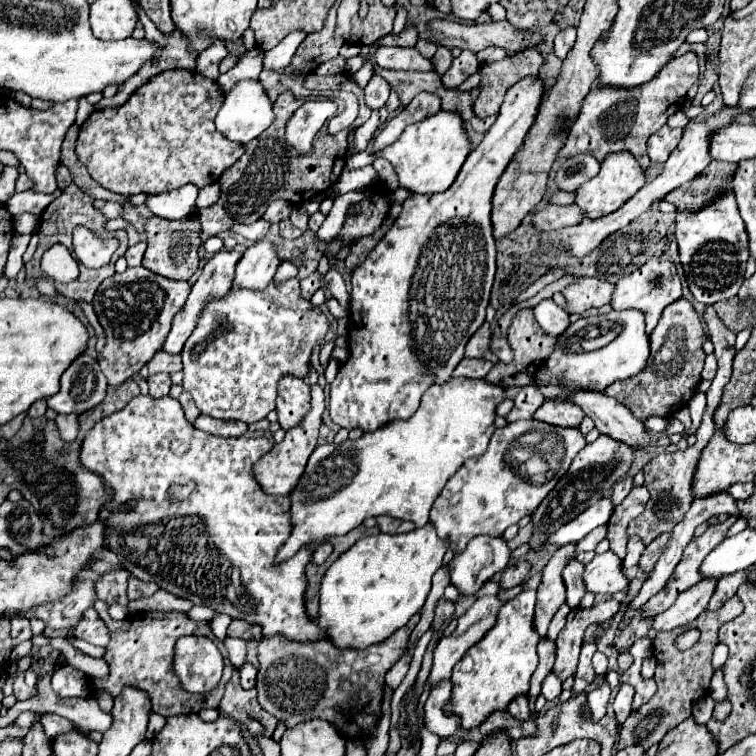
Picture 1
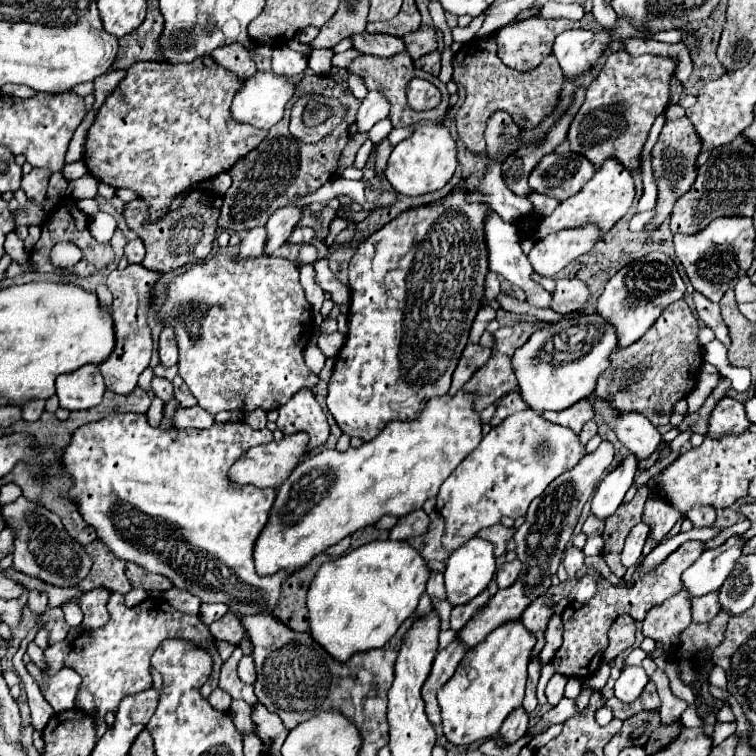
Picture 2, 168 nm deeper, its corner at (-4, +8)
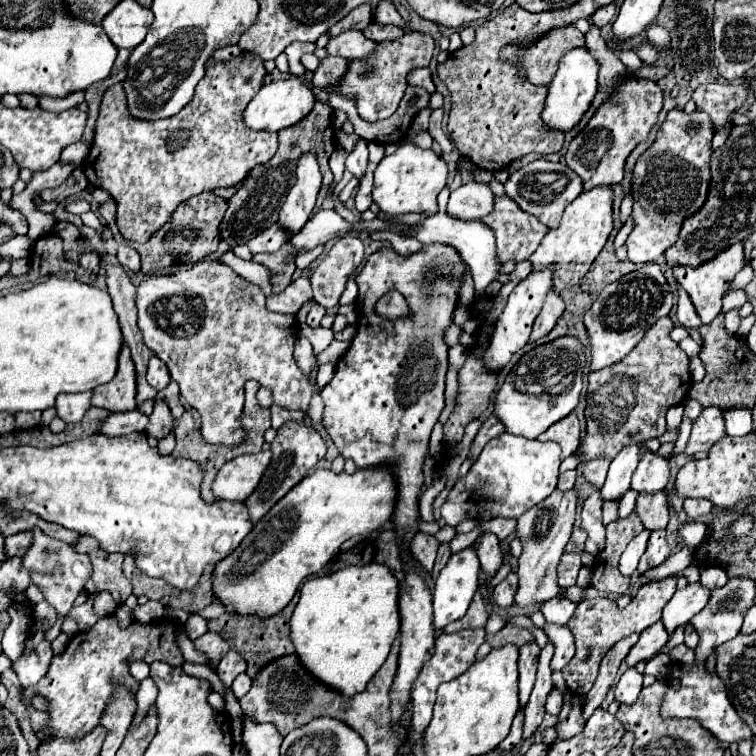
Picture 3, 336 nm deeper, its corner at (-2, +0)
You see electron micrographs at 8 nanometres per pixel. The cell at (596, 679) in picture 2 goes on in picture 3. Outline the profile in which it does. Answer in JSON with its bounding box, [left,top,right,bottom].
[556,696,586,738]

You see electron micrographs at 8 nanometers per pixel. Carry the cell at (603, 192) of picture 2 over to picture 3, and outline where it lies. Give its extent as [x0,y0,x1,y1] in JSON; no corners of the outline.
[530,186,614,290]

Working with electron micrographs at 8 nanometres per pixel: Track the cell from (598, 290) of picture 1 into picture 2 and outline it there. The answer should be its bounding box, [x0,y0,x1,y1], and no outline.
[550,278,588,314]

